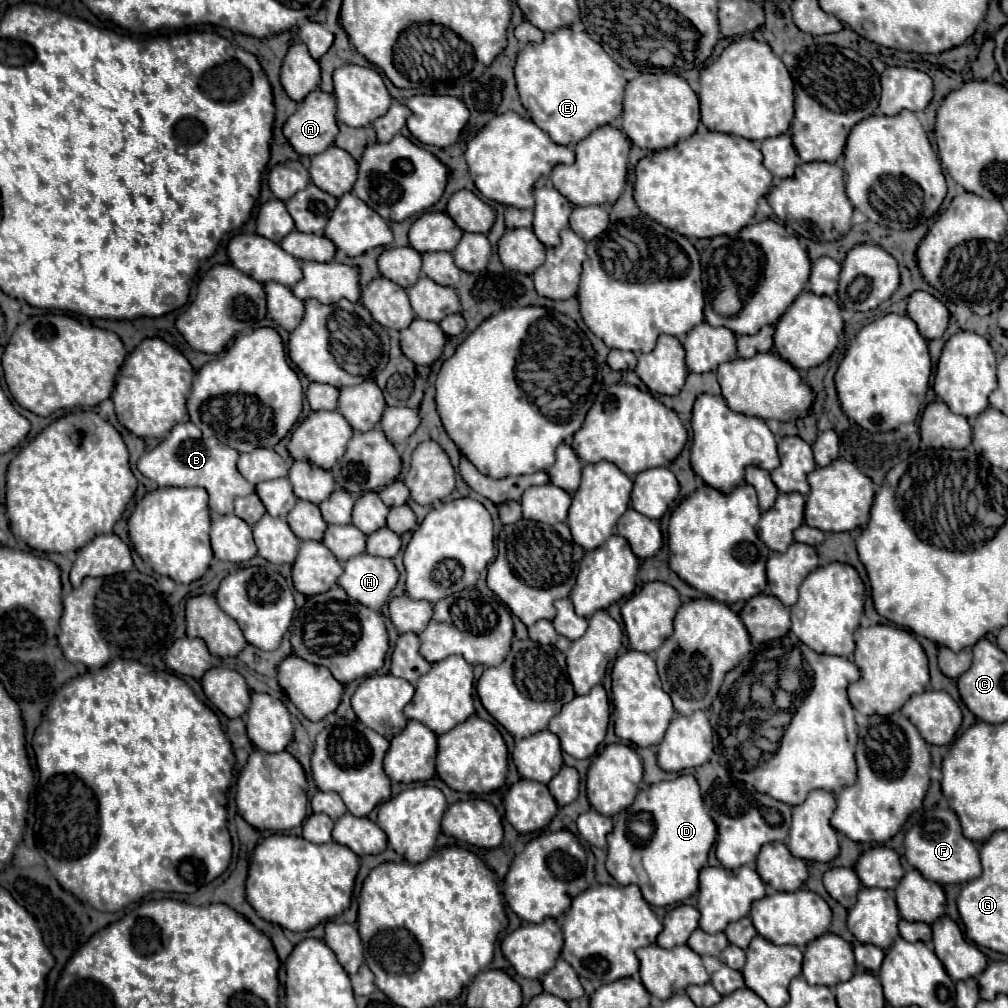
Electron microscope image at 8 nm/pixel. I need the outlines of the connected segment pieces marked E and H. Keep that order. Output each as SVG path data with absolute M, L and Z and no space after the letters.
M562 27L554 33L546 33L540 43L526 43L518 53L518 61L514 67L520 101L528 109L530 119L544 129L554 143L560 145L576 145L586 135L590 135L596 127L610 123L622 113L622 97L624 97L624 69L598 45L588 33L572 31L570 27Z
M362 553L344 563L344 573L338 583L358 603L380 611L390 599L390 591L398 583L398 569L392 559Z

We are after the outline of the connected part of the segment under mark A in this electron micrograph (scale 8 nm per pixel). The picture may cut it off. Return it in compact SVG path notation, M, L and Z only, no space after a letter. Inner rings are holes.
M314 89L298 103L298 111L292 113L284 125L284 135L290 145L306 157L322 153L334 143L338 135L336 101L332 93Z

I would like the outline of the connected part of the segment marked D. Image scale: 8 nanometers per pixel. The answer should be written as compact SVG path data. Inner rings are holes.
M680 775L672 781L660 781L660 783L642 787L638 791L638 797L634 799L634 805L630 805L630 809L616 815L614 829L608 837L606 869L620 885L630 885L630 883L638 885L644 899L650 905L656 905L656 907L674 905L682 899L688 899L690 895L694 895L698 891L698 873L706 865L708 851L714 845L716 835L718 835L718 825L714 825L714 819L706 813L702 791L700 791L698 779L694 775ZM638 811L648 811L648 813L652 813L652 819L654 819L654 835L650 837L650 841L644 847L636 847L626 835L628 813L638 813Z

